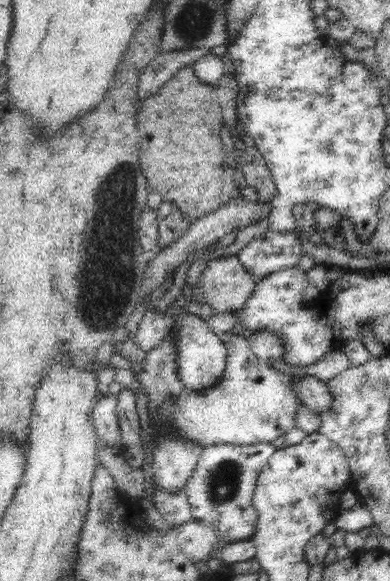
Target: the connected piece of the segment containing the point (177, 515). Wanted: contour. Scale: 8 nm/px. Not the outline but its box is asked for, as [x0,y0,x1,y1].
[152,483,192,525]

